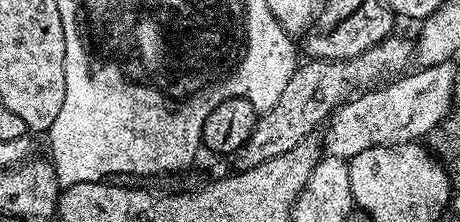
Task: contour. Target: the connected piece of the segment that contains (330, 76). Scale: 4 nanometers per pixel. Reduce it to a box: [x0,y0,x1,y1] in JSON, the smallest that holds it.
[231,34,414,170]

